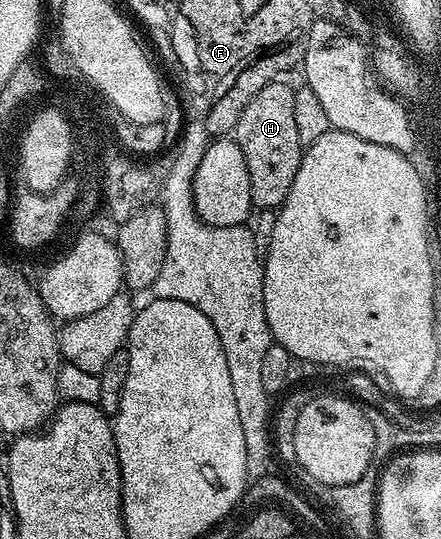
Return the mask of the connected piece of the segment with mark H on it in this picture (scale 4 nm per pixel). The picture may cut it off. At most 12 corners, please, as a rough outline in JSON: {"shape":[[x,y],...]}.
{"shape":[[266,84],[242,108],[234,141],[253,207],[278,208],[306,148],[295,95]]}

